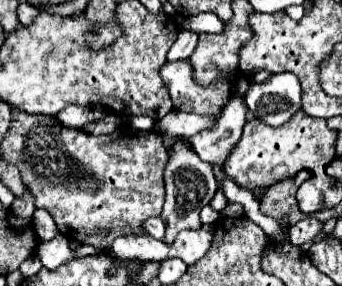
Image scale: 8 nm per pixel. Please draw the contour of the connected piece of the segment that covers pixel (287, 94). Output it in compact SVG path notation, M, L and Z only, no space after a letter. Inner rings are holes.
M276 73L264 83L252 83L246 91L246 105L256 119L268 125L286 123L300 105L300 81L292 73Z

